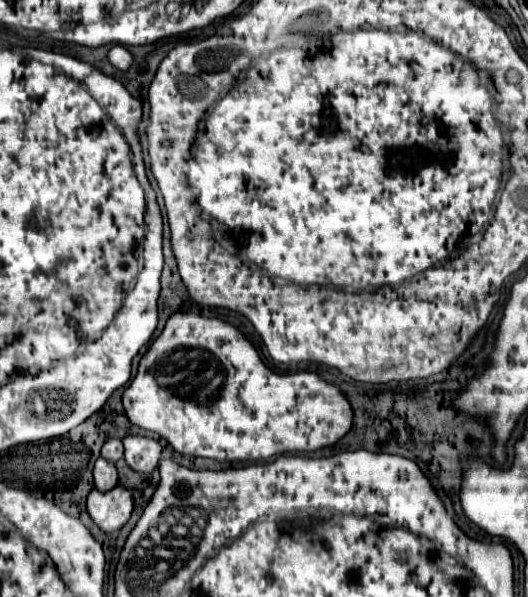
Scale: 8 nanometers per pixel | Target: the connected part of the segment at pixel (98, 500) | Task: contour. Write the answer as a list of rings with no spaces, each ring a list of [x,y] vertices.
[[[122,485],[114,487],[108,493],[98,493],[96,489],[92,489],[92,493],[88,495],[88,515],[104,533],[120,531],[130,519],[132,507],[132,495]]]

